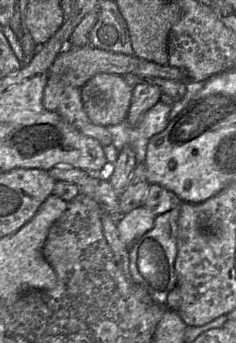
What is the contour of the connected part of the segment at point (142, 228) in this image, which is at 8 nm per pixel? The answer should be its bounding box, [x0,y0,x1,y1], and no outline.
[117,205,156,247]

